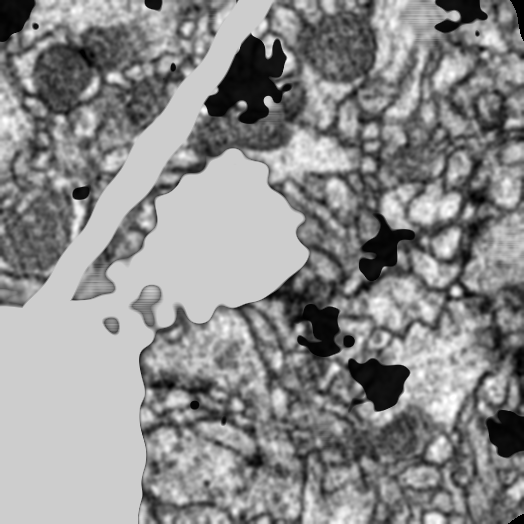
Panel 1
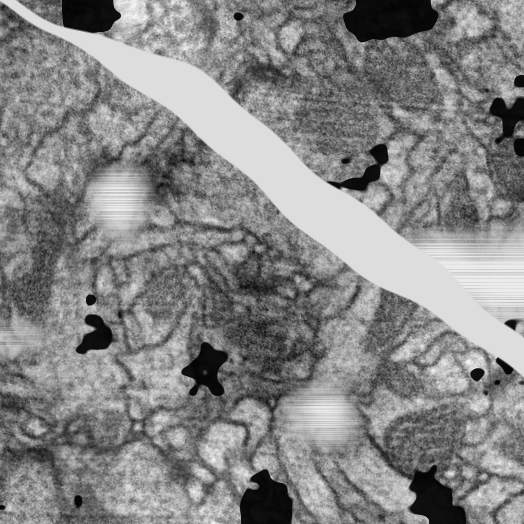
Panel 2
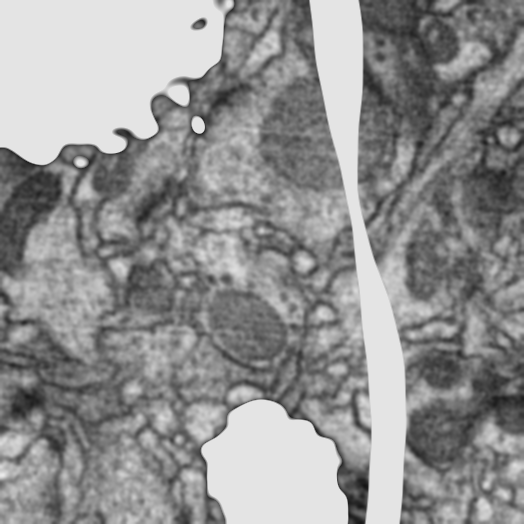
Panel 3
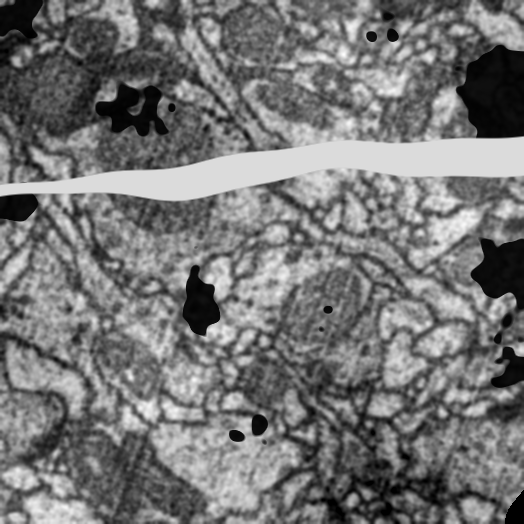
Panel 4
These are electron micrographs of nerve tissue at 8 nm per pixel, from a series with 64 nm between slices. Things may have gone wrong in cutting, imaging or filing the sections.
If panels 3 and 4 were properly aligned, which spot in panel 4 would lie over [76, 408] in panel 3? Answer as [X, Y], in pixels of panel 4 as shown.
[355, 478]

